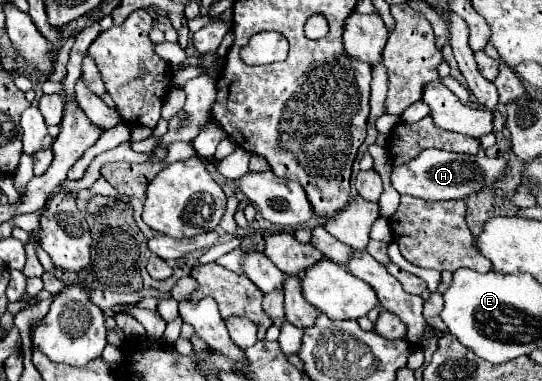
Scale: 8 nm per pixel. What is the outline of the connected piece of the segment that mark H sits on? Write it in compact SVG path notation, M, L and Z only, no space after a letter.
M426 148L408 164L392 168L392 184L400 194L408 194L428 202L456 200L456 198L466 198L470 194L476 194L482 188L488 188L498 180L502 180L506 174L506 166L508 166L506 158L488 158L480 154L468 156L468 154Z

